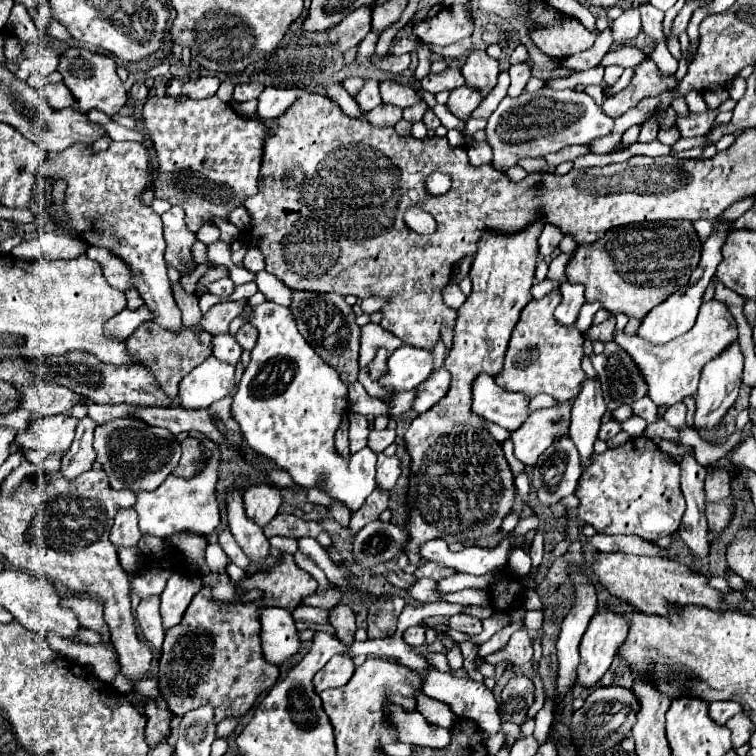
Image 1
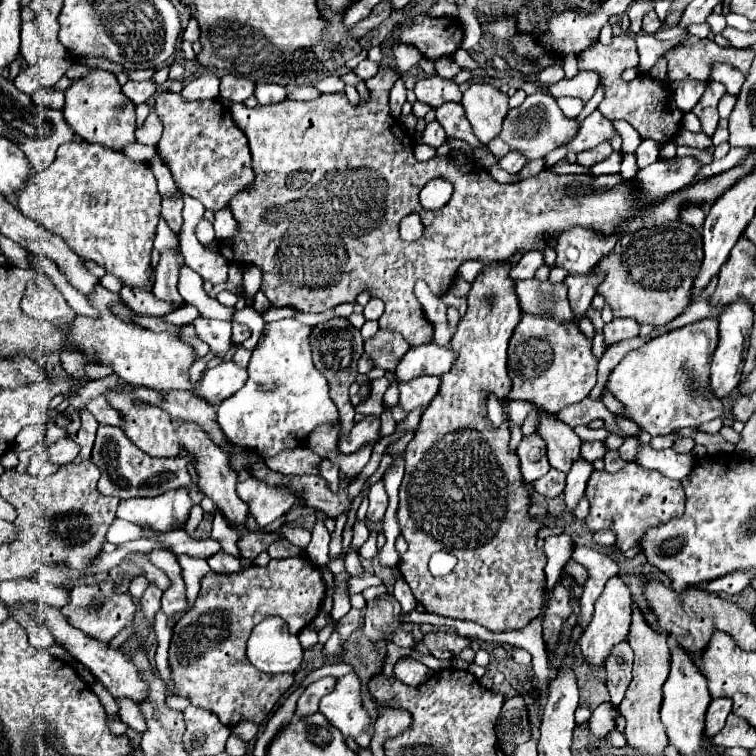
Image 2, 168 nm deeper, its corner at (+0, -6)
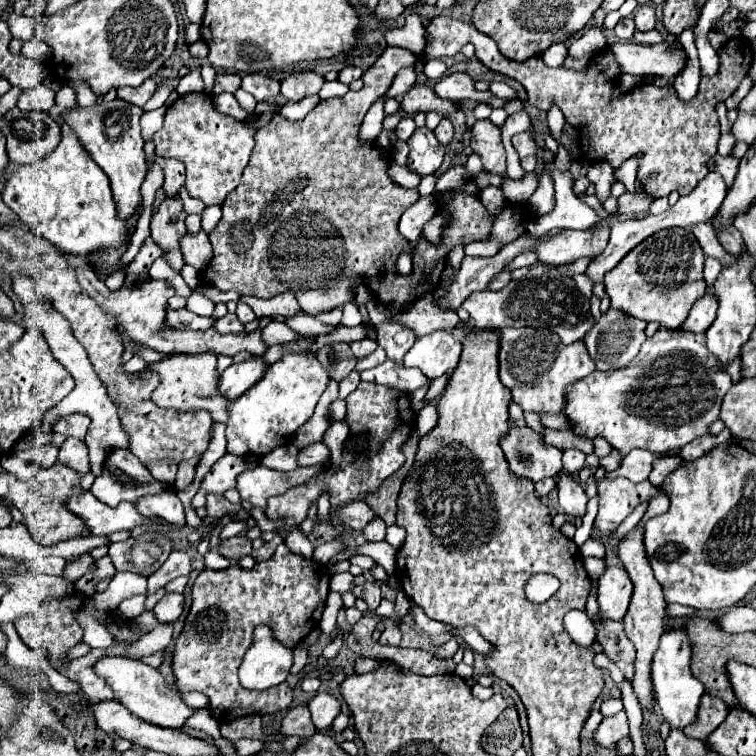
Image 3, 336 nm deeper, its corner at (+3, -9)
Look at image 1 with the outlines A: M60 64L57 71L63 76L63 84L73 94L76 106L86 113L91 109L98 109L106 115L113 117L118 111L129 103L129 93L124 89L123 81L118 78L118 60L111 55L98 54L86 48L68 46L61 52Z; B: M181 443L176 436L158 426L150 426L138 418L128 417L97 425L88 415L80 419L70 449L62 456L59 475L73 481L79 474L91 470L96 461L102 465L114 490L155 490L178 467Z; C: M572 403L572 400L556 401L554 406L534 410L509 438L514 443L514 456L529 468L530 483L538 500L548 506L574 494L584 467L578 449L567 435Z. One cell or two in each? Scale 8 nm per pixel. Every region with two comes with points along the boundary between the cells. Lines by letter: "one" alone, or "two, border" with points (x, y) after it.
A: one
B: two, border (96, 424), (92, 432), (92, 448), (95, 453), (95, 460)
C: two, border (566, 435), (561, 434), (537, 458), (530, 468)

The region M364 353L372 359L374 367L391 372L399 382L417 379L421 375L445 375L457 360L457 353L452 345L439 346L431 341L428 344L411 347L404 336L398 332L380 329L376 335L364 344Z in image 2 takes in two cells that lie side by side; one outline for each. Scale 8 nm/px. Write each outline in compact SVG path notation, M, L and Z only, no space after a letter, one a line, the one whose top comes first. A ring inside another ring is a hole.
M380 329L364 344L364 353L372 359L374 367L396 373L396 368L410 350L411 345L398 332Z
M431 341L428 344L411 347L401 362L394 376L399 382L417 379L421 375L445 375L456 363L457 353L452 345L439 346Z

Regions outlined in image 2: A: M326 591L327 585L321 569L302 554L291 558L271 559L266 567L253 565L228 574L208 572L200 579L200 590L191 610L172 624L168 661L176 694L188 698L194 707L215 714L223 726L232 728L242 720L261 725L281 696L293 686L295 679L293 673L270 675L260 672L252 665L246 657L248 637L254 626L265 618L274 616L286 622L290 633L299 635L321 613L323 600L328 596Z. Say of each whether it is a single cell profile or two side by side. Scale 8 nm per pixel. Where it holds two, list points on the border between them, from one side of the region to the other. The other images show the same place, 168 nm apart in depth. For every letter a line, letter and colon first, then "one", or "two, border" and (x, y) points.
A: one

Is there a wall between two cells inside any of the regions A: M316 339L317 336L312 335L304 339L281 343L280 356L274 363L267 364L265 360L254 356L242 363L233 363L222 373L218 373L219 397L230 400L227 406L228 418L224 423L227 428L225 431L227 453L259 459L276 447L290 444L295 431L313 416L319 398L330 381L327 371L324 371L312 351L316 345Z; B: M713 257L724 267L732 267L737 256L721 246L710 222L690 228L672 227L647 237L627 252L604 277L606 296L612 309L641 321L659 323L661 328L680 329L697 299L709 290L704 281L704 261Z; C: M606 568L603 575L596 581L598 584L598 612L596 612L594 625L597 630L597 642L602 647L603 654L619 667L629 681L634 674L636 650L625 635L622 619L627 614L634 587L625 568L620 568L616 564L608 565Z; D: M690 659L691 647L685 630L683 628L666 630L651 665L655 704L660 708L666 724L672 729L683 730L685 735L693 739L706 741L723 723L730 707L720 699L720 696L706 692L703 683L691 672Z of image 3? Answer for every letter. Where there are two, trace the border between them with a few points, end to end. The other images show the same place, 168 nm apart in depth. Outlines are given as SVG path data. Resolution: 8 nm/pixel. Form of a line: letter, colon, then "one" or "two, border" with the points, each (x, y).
A: two, border (268, 364), (257, 382), (230, 400)
B: two, border (691, 229), (699, 243), (706, 256)
C: two, border (621, 621), (607, 620), (603, 624), (596, 626)
D: two, border (706, 692), (700, 699), (695, 719), (683, 730)

